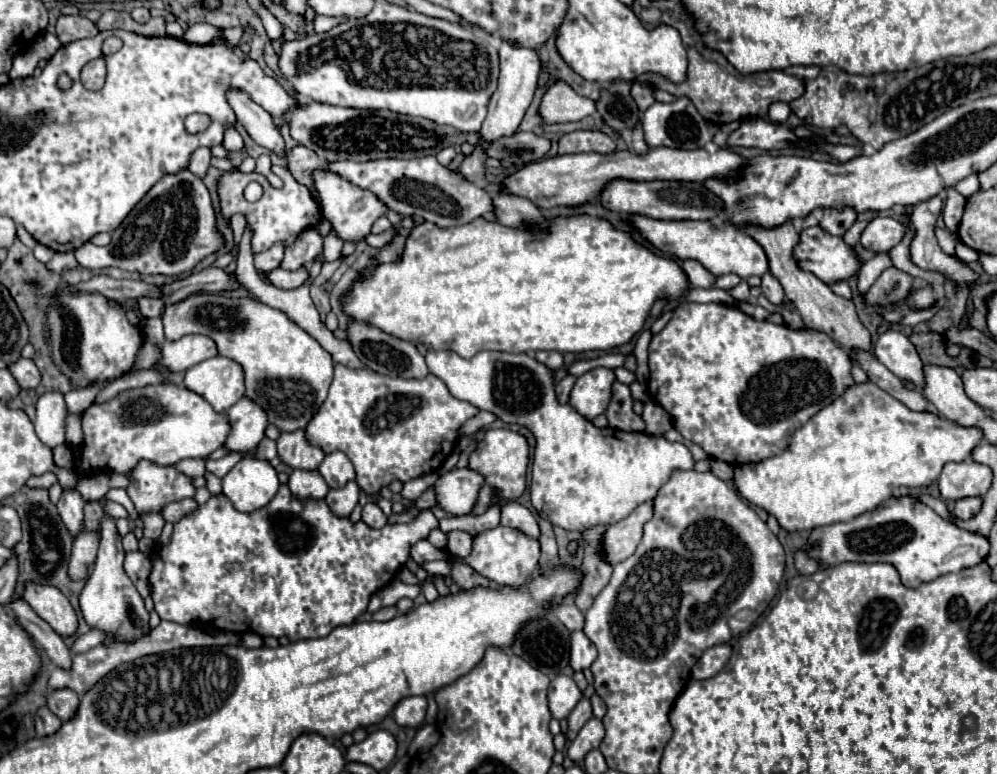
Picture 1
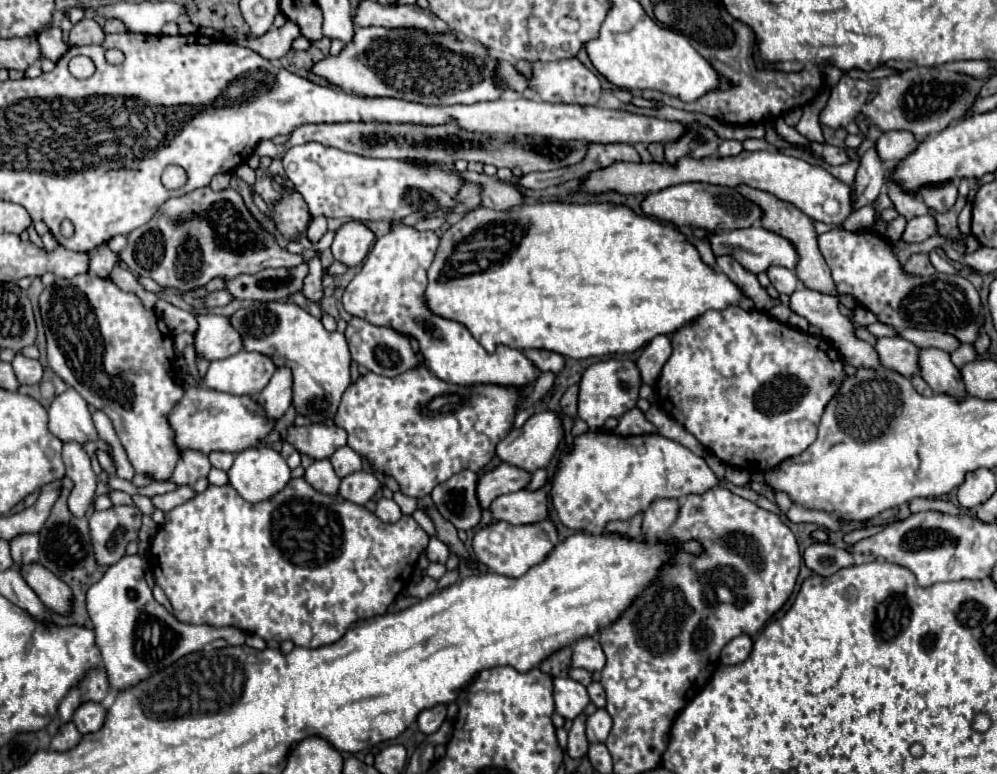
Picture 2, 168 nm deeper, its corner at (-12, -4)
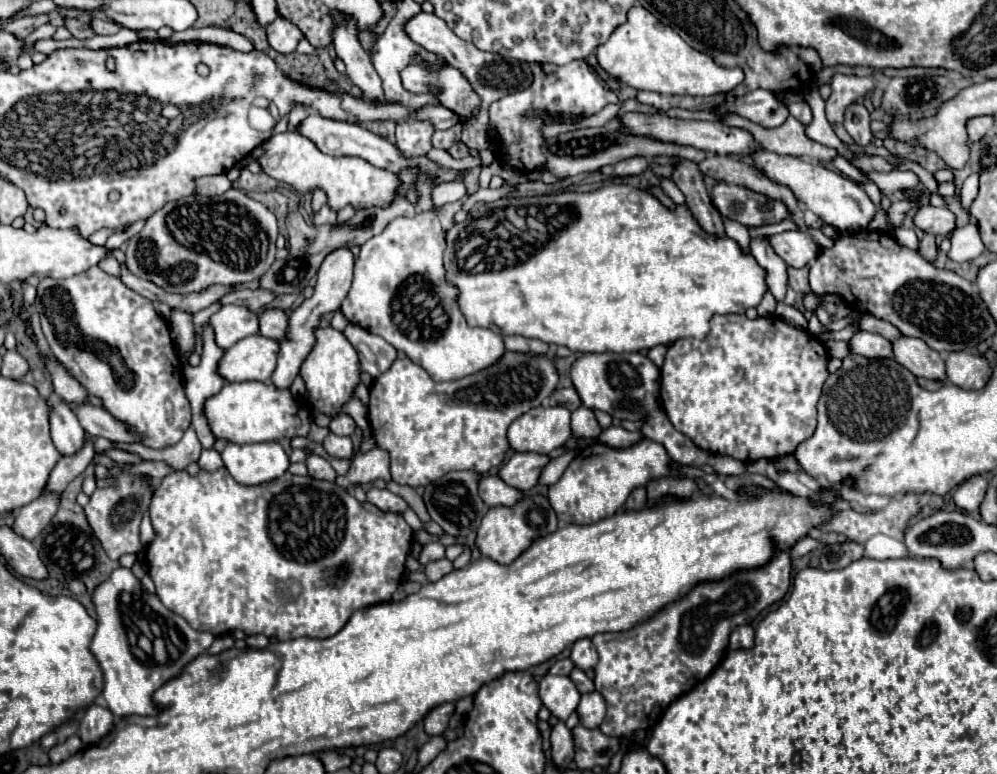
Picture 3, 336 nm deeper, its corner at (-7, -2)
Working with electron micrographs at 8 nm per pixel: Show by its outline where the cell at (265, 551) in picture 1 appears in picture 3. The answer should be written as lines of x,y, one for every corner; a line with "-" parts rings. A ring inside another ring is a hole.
220,468
216,472
200,470
198,476
190,476
186,470
172,472
166,478
162,478
160,484
154,488
154,496
150,502
150,518
156,538
146,546
146,564
148,564
148,574
156,584
156,596
168,610
182,616
194,630
214,632
214,636
228,634
232,630
242,630
246,636
264,634
280,642
302,636
330,638
344,628
344,624
356,610
380,602
390,602
392,594
396,592
402,580
404,562
412,546
412,530
400,514
382,512
374,508
374,504
362,504
348,490
340,488
336,482
322,482
310,476
294,476
290,472
260,486
242,486
234,482
234,478
226,472
226,468

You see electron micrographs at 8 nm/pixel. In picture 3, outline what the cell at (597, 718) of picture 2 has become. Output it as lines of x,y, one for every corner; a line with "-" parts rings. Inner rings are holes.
590,692
590,694
582,694
582,700
576,708
578,716
580,716
580,724
584,728
598,728
604,720
604,700
598,692

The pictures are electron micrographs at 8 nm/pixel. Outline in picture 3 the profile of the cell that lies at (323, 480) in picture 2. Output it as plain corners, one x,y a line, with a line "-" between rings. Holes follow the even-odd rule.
308,454
306,466
308,466
308,474
314,480
334,480
336,478
336,472
334,472
332,464
318,454

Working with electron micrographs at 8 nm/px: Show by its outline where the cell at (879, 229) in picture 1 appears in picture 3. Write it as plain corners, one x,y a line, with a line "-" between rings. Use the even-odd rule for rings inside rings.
924,204
914,214
914,226
920,228
922,232
948,236
956,228
956,220
948,208
934,208
930,204

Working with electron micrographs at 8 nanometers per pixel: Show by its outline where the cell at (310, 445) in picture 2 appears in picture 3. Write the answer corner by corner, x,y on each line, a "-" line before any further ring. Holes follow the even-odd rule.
346,414
336,416
336,418
332,418
332,422
330,422
330,432
332,432
332,434
350,436
354,430
356,430
356,424
354,424
354,420
352,420
350,416
346,416

